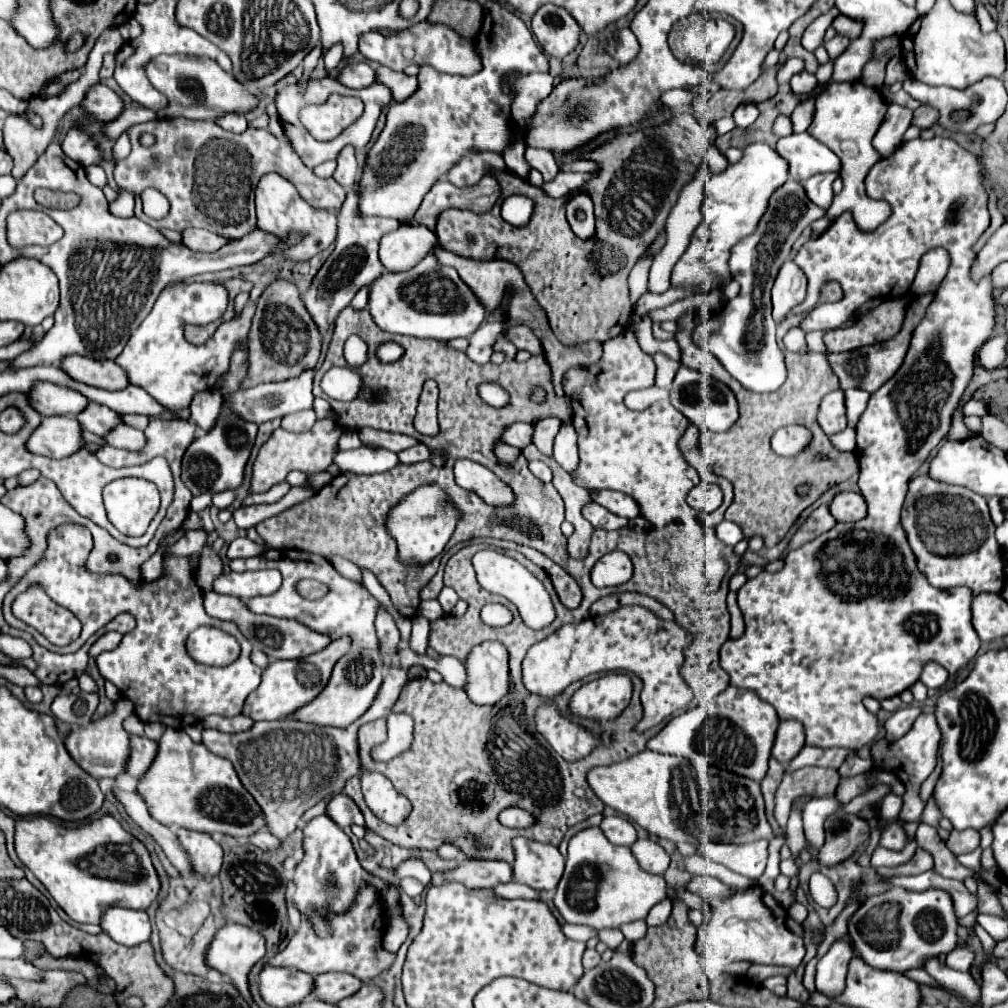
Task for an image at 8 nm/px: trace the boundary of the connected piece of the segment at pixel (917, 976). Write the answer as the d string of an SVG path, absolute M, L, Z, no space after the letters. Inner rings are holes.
M910 969L910 971L906 971L904 973L906 977L912 977L916 983L922 983L922 985L936 985L938 987L938 983L928 975L928 973L924 973L924 969Z

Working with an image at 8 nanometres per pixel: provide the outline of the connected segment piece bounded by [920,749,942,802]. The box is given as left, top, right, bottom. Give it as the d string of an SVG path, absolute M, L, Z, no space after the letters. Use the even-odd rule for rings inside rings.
M940 749L937 754L937 765L931 775L922 783L920 787L920 798L927 802L930 795L932 794L936 781L938 780L942 768L942 759Z

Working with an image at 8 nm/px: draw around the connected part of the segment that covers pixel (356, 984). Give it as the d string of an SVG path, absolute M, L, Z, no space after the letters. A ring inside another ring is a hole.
M324 973L316 977L314 993L322 1001L338 1003L350 995L354 995L362 987L362 981L350 973Z

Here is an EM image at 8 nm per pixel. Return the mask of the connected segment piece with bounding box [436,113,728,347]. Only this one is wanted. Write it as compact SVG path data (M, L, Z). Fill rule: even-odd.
M682 113L670 119L668 123L660 127L648 127L630 135L618 135L614 141L598 147L596 151L588 153L586 159L598 161L598 171L592 181L588 181L582 191L592 199L594 203L594 215L596 215L596 237L582 241L578 239L568 221L566 221L566 197L552 199L546 195L542 189L526 185L524 179L518 175L512 175L508 171L494 171L490 173L498 179L500 183L500 199L506 199L508 195L522 193L534 199L534 215L528 225L524 227L514 227L506 223L500 217L500 207L494 205L486 213L474 213L468 209L446 209L438 217L436 233L438 233L438 243L444 249L450 249L452 253L458 253L462 257L470 259L480 259L480 261L490 261L494 257L506 257L508 261L514 261L524 277L530 289L534 289L534 295L538 303L544 307L550 319L550 327L558 341L562 345L580 345L586 341L608 341L620 333L620 323L628 323L630 315L630 293L626 287L626 279L630 269L634 267L634 259L640 259L640 253L646 251L646 247L656 239L656 235L664 229L666 219L670 209L676 205L678 193L682 187L694 179L698 167L696 167L696 155L700 155L706 147L706 161L712 169L712 173L720 173L728 165L728 159L722 155L716 143L710 143L710 133L696 121L696 117Z

